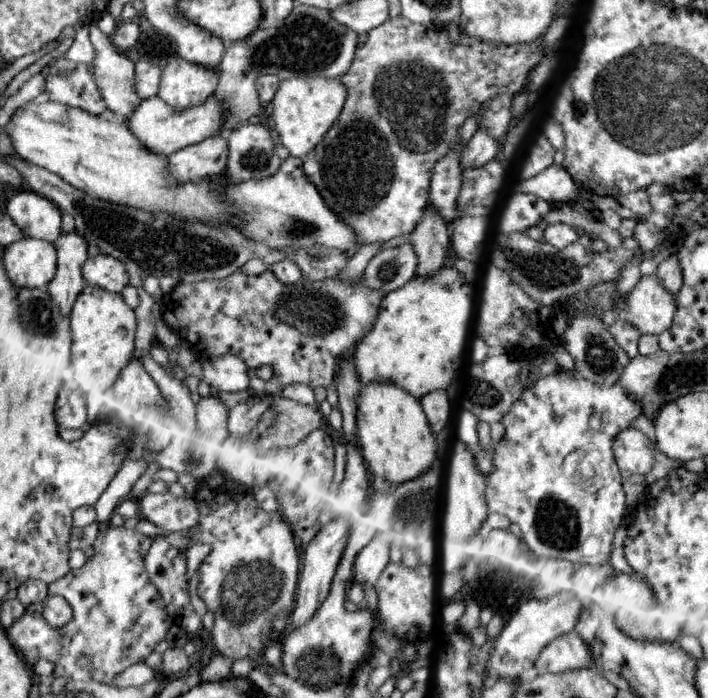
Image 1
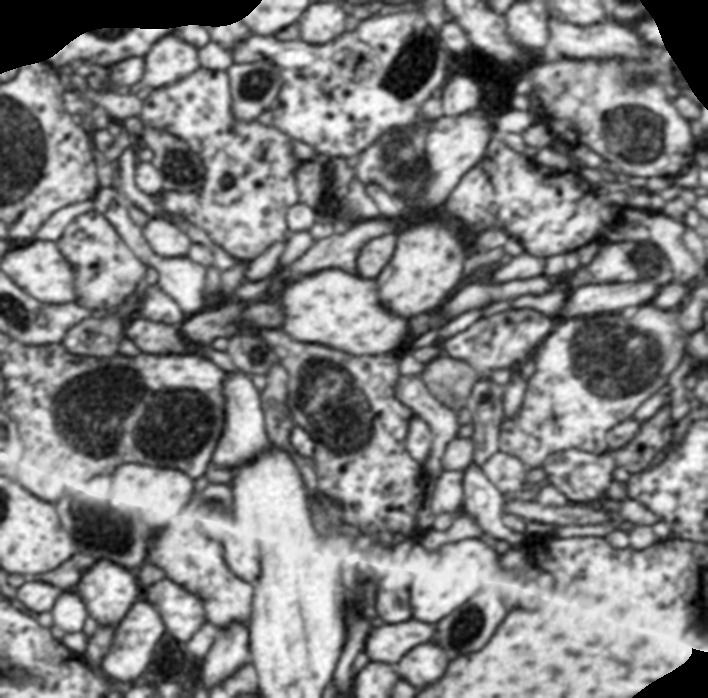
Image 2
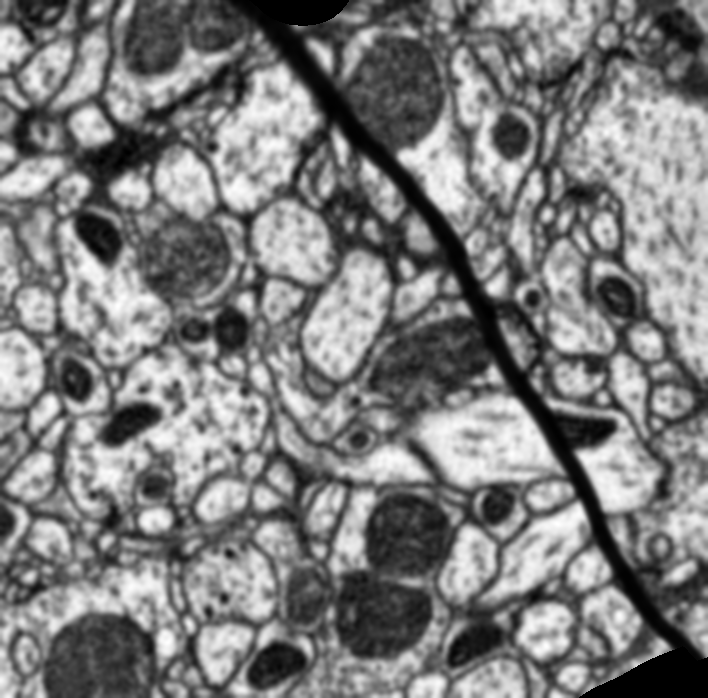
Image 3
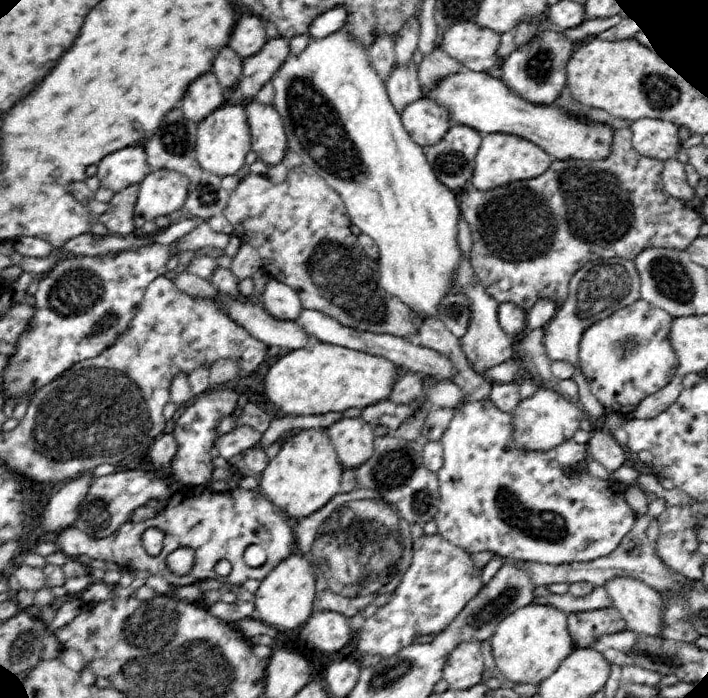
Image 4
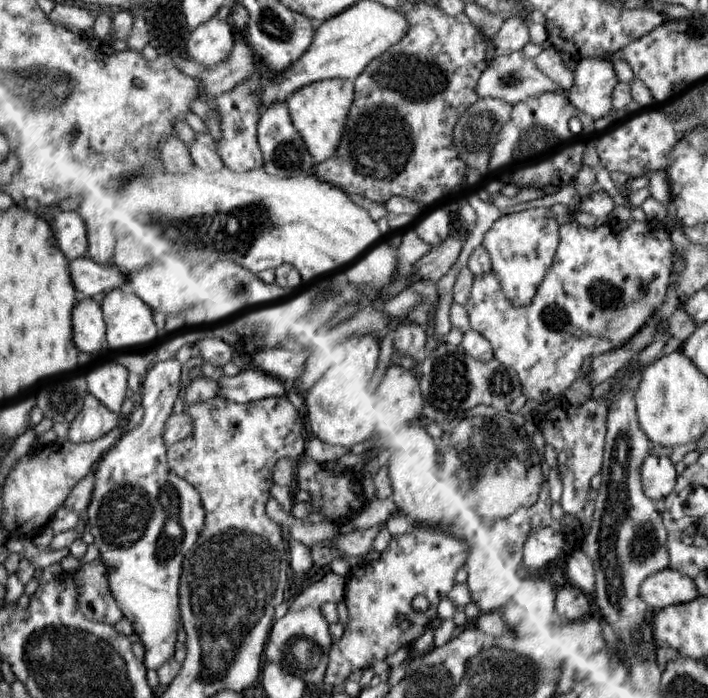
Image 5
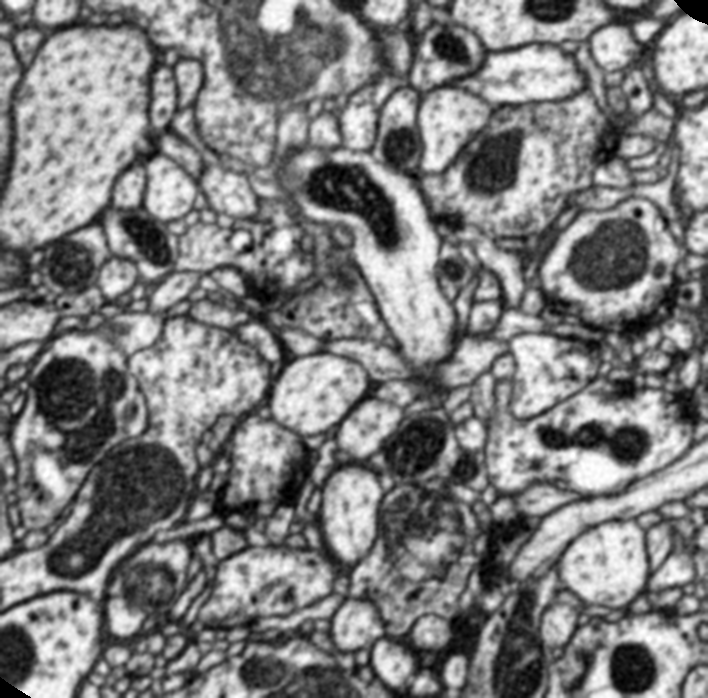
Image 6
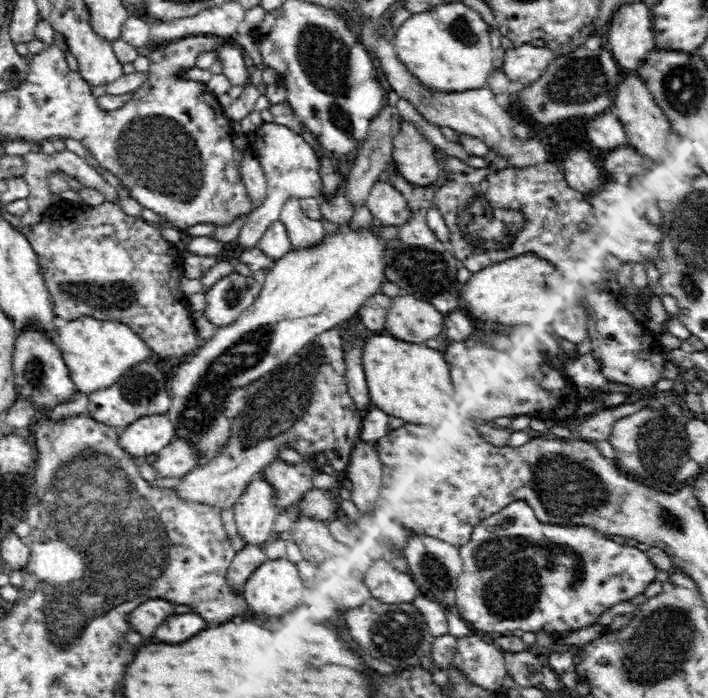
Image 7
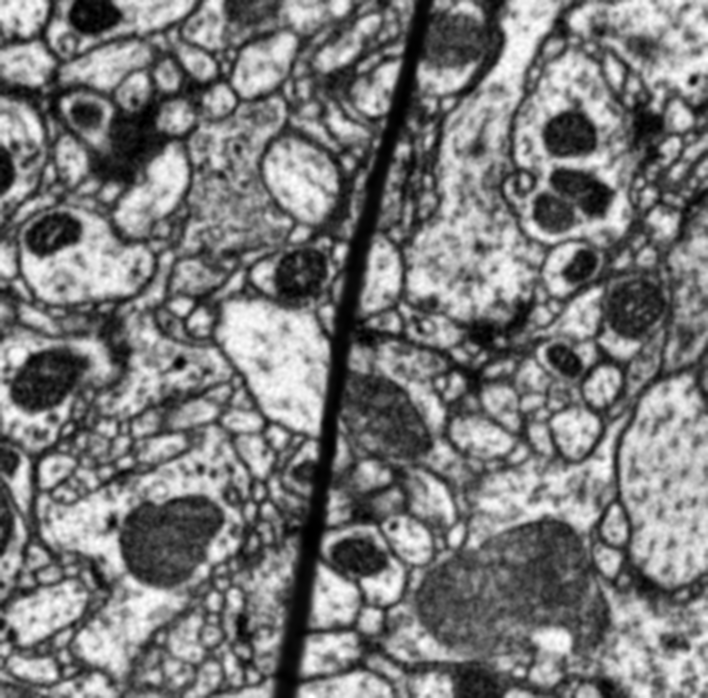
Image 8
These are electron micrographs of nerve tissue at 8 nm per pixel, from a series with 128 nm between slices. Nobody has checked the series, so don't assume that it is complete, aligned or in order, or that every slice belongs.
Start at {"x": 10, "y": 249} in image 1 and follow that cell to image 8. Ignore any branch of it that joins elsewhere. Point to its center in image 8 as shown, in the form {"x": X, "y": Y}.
{"x": 601, "y": 385}

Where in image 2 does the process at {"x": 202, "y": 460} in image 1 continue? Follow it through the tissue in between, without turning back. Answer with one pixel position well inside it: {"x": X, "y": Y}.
{"x": 507, "y": 473}

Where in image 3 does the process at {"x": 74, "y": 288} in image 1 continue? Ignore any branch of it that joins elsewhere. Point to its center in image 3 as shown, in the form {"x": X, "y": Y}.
{"x": 630, "y": 386}

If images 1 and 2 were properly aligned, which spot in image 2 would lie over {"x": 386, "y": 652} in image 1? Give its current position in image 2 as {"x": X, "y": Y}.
{"x": 612, "y": 210}

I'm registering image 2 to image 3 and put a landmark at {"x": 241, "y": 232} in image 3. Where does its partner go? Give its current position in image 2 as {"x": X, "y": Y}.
{"x": 431, "y": 203}

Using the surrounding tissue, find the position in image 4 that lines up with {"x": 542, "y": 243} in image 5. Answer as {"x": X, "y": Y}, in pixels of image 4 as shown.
{"x": 552, "y": 442}

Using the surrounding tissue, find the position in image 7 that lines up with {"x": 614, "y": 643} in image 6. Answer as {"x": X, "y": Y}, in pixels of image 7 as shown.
{"x": 517, "y": 2}

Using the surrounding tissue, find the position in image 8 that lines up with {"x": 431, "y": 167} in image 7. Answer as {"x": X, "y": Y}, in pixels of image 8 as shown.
{"x": 182, "y": 268}

